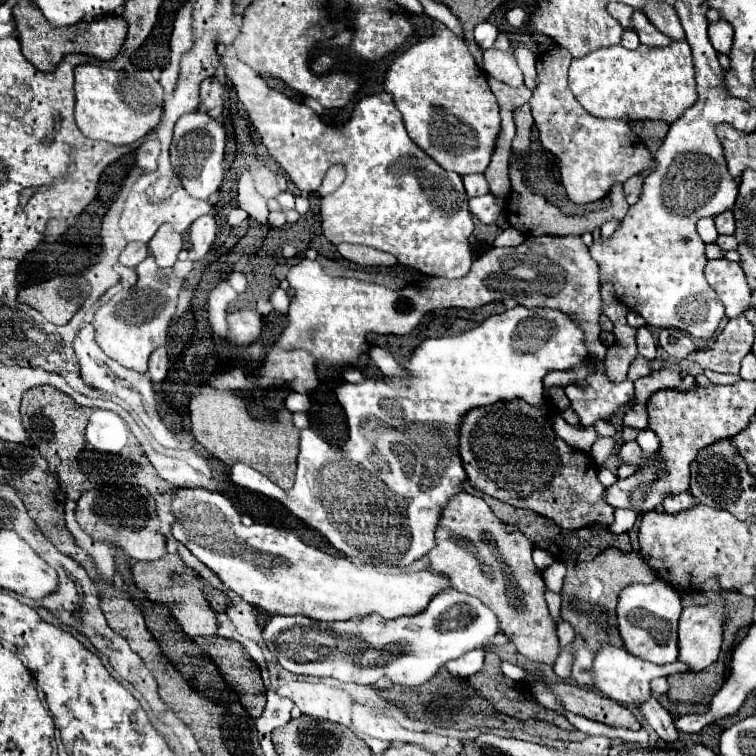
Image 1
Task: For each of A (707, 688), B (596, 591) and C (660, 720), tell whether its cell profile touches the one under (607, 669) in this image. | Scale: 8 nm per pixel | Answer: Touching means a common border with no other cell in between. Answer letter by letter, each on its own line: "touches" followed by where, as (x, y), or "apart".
A: touches (676, 672)
B: touches (610, 645)
C: touches (644, 702)

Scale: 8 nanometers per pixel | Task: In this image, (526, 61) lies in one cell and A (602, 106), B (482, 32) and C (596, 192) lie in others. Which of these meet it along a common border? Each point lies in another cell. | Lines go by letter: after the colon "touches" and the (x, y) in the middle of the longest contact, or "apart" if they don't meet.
A: apart
B: apart
C: touches (536, 74)

